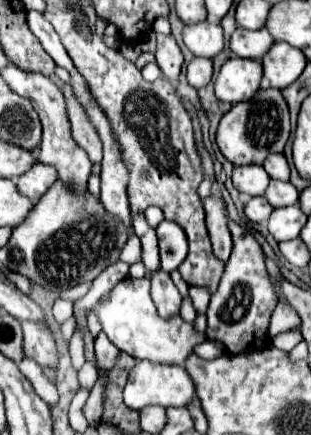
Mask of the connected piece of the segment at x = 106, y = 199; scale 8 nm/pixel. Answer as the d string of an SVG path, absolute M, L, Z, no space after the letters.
M92 101L90 115L92 115L96 131L104 143L104 159L102 159L102 173L100 173L100 177L102 177L100 201L104 205L106 213L110 213L122 225L130 227L132 217L130 217L130 205L128 205L128 197L126 197L128 171L120 159L116 139L108 127L108 119L104 119L104 113L96 105L96 101Z

